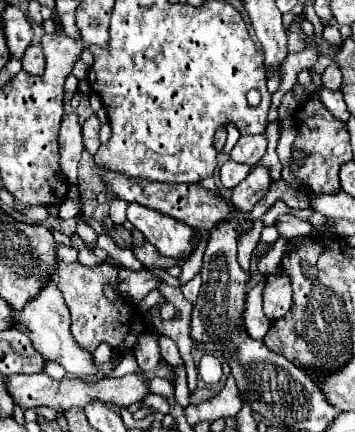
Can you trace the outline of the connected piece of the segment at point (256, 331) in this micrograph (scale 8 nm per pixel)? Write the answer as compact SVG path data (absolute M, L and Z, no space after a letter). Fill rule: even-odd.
M266 278L254 288L247 297L247 305L244 311L245 329L253 339L263 339L271 327L271 321L265 316L262 306L262 291Z

